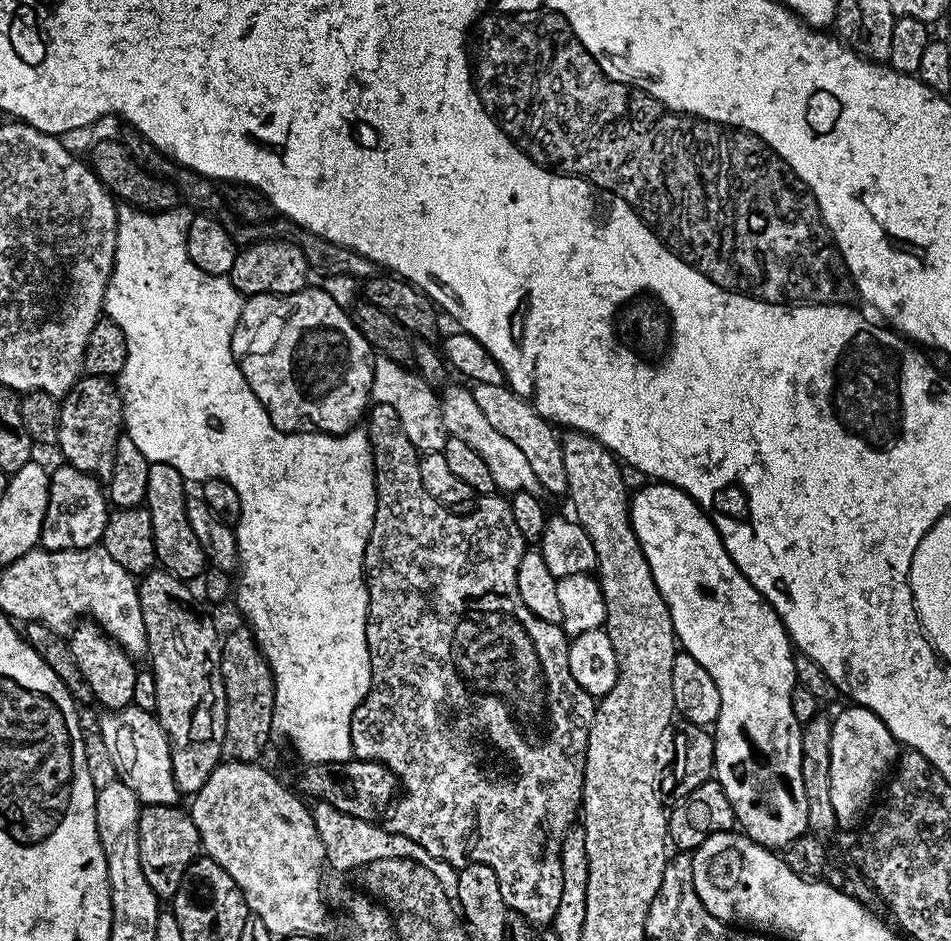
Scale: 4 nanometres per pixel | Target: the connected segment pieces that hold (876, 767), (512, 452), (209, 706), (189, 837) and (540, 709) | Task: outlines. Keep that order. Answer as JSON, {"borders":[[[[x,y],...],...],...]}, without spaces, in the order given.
{"borders":[[[[851,707],[834,716],[830,738],[830,799],[841,829],[850,827],[864,811],[863,816],[869,811],[876,787],[885,783],[898,759],[896,739],[882,718],[875,716],[869,708]]],[[[452,382],[439,393],[442,422],[448,435],[462,438],[462,442],[466,442],[466,446],[471,446],[480,455],[490,469],[490,474],[494,477],[497,489],[501,493],[539,493],[541,491],[540,483],[534,470],[530,470],[530,462],[526,462],[522,450],[518,450],[518,446],[514,446],[514,442],[510,442],[510,438],[504,437],[499,430],[494,430],[494,425],[482,414],[478,402],[474,402],[472,388],[464,387],[466,388],[459,388],[455,382]]],[[[153,570],[146,573],[138,584],[140,590],[140,605],[142,606],[142,622],[146,622],[146,638],[148,639],[147,659],[152,659],[150,671],[156,683],[156,711],[154,713],[160,725],[164,728],[164,733],[168,736],[168,741],[172,747],[172,769],[174,770],[174,782],[182,794],[195,794],[206,786],[206,778],[222,762],[224,756],[224,735],[226,734],[226,690],[222,682],[222,670],[220,669],[220,641],[221,633],[216,633],[216,624],[204,612],[199,612],[192,605],[192,592],[185,581],[179,580],[176,576],[171,576],[163,570]]],[[[146,804],[140,809],[138,818],[138,858],[142,862],[142,874],[150,882],[150,890],[161,901],[171,901],[182,886],[182,878],[197,856],[201,855],[202,845],[198,826],[194,826],[191,815],[176,804]]],[[[373,403],[366,412],[366,431],[376,467],[376,513],[364,551],[364,579],[368,581],[368,621],[364,633],[372,667],[372,685],[366,698],[354,710],[350,722],[353,757],[357,760],[375,760],[396,775],[403,795],[386,812],[388,831],[418,842],[426,854],[445,860],[457,870],[469,862],[490,866],[490,870],[498,874],[502,898],[511,911],[521,912],[533,925],[551,925],[562,895],[560,847],[568,828],[577,823],[584,799],[588,727],[592,725],[597,701],[586,690],[582,690],[582,686],[578,686],[570,674],[570,640],[564,635],[563,628],[538,618],[522,602],[522,594],[518,594],[518,566],[524,557],[526,542],[514,522],[511,503],[500,494],[480,496],[474,507],[468,510],[473,512],[461,514],[434,502],[434,498],[426,494],[426,486],[422,486],[422,478],[418,474],[421,453],[410,442],[405,422],[394,406]]]]}

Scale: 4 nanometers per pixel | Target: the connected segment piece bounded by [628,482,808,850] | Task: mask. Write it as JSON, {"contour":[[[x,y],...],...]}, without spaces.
{"contour":[[[648,482],[630,500],[628,517],[650,566],[660,596],[670,610],[676,639],[718,686],[722,706],[714,725],[714,779],[722,786],[743,835],[764,848],[782,850],[808,832],[806,790],[802,790],[802,725],[794,716],[791,692],[796,688],[794,645],[764,595],[738,570],[720,540],[720,533],[700,505],[672,484]]]}

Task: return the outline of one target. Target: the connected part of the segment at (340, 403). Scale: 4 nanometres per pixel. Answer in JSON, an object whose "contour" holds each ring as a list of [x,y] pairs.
{"contour":[[[315,286],[285,296],[267,292],[247,297],[232,335],[232,353],[250,390],[254,390],[258,402],[270,414],[270,422],[283,432],[315,430],[341,436],[361,423],[369,407],[374,367],[372,347],[362,338],[346,308],[330,293]]]}

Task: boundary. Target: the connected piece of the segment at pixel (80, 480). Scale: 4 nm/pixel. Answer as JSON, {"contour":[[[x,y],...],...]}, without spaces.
{"contour":[[[64,462],[61,465],[61,468],[53,467],[48,478],[46,518],[42,522],[39,547],[49,552],[77,552],[79,548],[91,548],[99,545],[104,538],[110,511],[110,501],[105,489],[96,477],[78,470],[73,464]]]}

